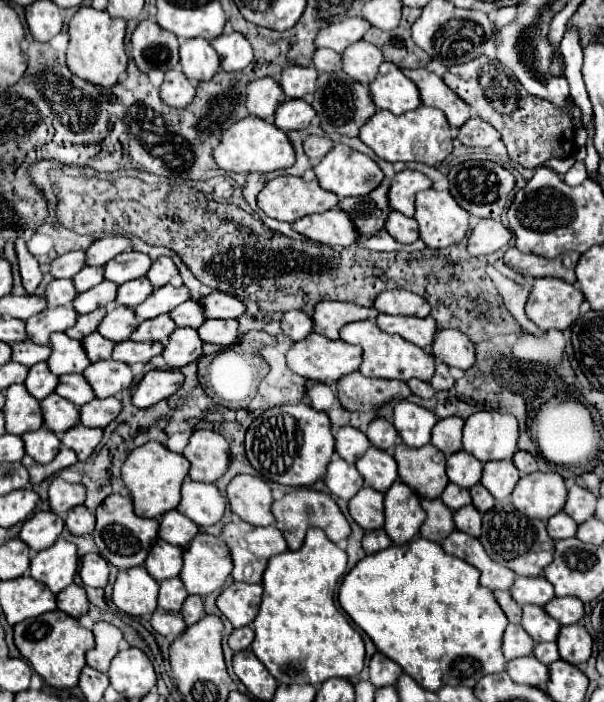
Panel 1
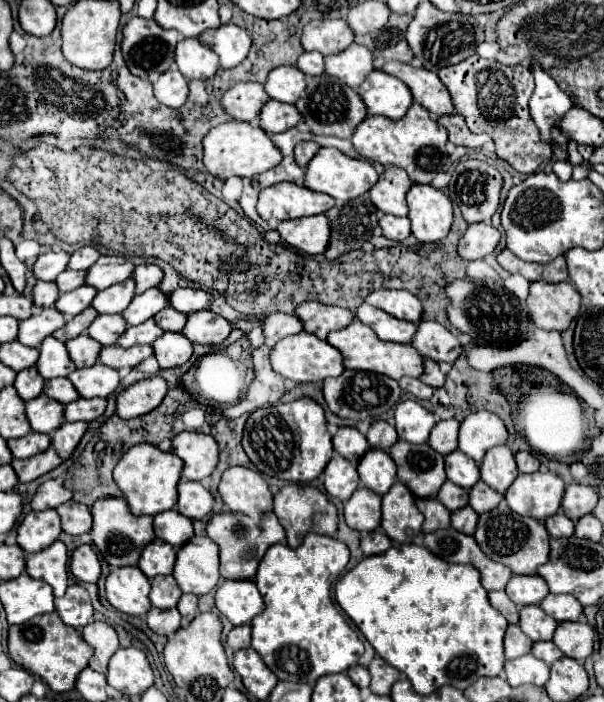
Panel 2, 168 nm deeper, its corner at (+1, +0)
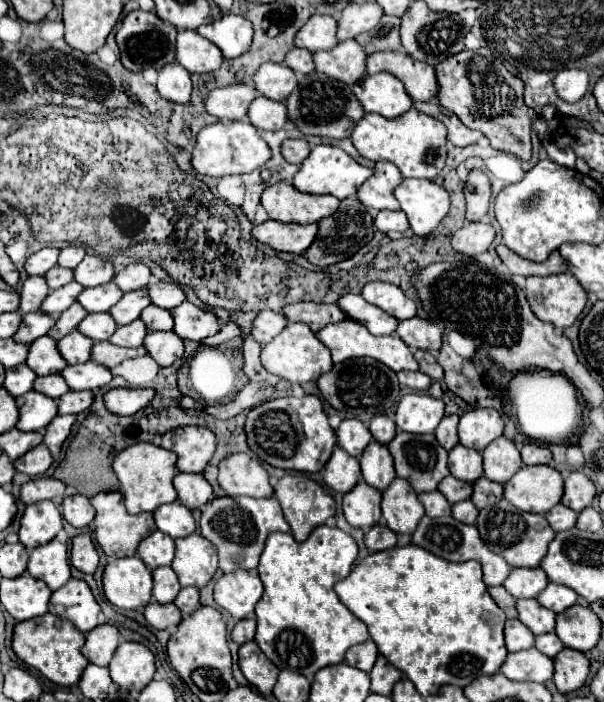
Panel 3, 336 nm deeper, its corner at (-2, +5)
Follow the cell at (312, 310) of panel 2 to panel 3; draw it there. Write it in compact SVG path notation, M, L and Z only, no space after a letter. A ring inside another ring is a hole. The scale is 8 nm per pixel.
M290 303L282 309L288 321L306 323L314 333L318 333L328 323L338 323L346 315L340 311L338 305L320 305L320 303Z

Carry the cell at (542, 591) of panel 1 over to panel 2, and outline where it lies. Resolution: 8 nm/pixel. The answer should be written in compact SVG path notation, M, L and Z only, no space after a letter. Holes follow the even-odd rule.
M511 576L505 592L517 606L527 606L539 604L549 594L549 588L541 576Z

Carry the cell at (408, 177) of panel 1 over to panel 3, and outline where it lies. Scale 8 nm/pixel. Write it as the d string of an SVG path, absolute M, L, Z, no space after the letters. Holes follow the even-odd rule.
M378 161L374 165L374 173L358 191L360 203L368 207L370 211L380 211L380 209L400 209L400 205L394 199L392 189L396 183L402 181L402 175L398 167L390 161Z

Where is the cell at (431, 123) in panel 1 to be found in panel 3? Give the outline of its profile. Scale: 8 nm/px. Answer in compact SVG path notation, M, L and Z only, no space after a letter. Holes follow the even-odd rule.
M416 109L406 111L396 119L386 119L376 113L366 113L354 133L352 143L364 159L370 161L392 161L402 177L416 177L416 179L436 179L438 173L444 169L446 161L446 127Z

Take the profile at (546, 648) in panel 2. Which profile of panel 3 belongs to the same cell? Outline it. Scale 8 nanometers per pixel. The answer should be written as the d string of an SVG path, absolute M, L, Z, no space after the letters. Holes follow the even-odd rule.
M544 633L544 635L536 637L536 647L538 647L538 651L542 651L544 655L554 657L564 645L562 645L562 641L558 639L556 633Z

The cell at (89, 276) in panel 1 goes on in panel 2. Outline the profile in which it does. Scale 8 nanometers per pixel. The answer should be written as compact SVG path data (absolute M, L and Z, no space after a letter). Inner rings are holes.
M65 270L65 272L61 272L61 274L57 276L55 284L57 284L59 292L71 292L71 290L75 290L75 288L79 288L79 286L85 284L85 272Z

